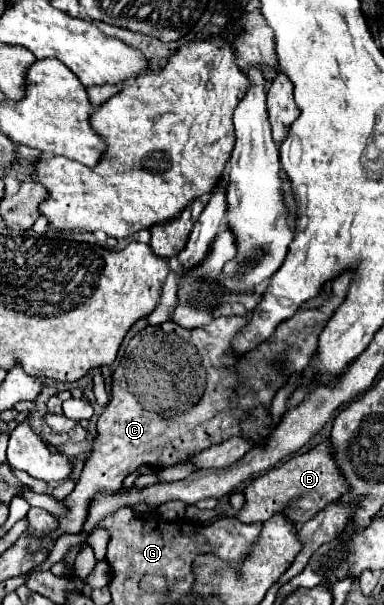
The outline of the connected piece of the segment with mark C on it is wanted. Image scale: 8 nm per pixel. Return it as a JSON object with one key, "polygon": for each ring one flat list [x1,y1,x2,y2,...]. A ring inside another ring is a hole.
{"polygon":[[343,273,341,279,333,281,331,293,327,295,327,299,323,301,321,307,299,309,295,313,295,317,283,321,277,327,277,333,273,333,265,343,261,343,251,353,243,355,239,361,235,361,229,355,229,347,231,347,231,341,237,335,237,331,247,325,245,317,217,317,209,325,193,327,193,329,187,329,187,327,181,327,173,321,167,321,161,325,147,325,141,333,137,333,131,339,131,343,127,345,125,355,119,361,117,369,113,371,111,399,97,421,99,437,95,439,95,449,93,449,91,457,87,459,75,489,65,499,67,513,63,517,57,517,57,529,52,537,58,538,61,533,73,533,73,535,81,533,93,497,97,493,119,491,123,479,127,475,131,475,137,467,159,469,157,465,165,465,165,467,175,465,193,453,199,453,211,445,223,443,223,441,239,435,241,433,239,425,241,425,243,417,247,417,247,409,253,409,255,405,265,405,269,409,275,393,285,385,287,373,303,371,309,365,309,359,313,357,313,353,317,349,317,345,315,345,317,335,325,327,329,317,335,313,335,309,345,301,351,279,353,279,353,273],[275,359,289,359,289,361,285,361,285,373,277,371]]}

